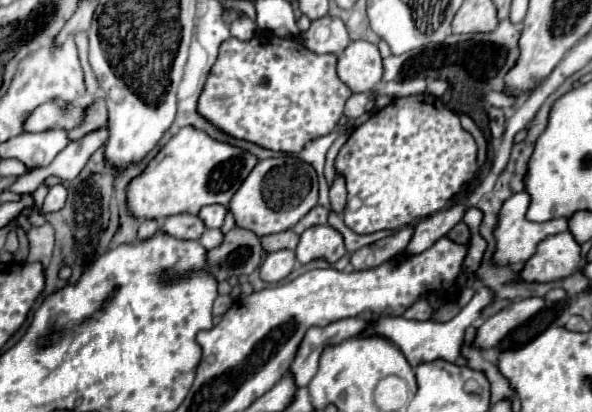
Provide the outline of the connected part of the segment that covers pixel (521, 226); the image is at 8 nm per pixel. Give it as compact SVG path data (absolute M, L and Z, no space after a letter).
M523 190L523 192L517 192L513 194L501 208L501 214L499 214L499 226L495 230L495 238L497 238L497 252L495 252L495 262L505 266L505 264L513 264L513 262L525 262L529 260L535 250L537 250L537 244L541 240L545 240L547 236L551 234L559 234L559 232L565 232L569 228L569 220L565 218L557 218L557 220L549 220L549 222L543 222L543 224L537 224L537 222L529 222L525 218L525 212L529 208L529 194Z

